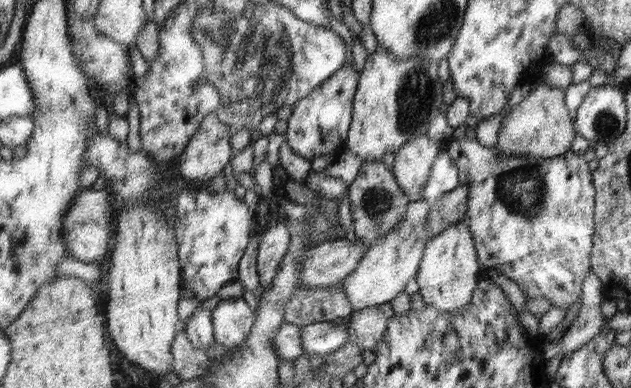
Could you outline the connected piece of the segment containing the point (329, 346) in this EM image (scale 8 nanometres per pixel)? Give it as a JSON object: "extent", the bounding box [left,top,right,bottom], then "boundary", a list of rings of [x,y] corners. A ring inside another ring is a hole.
{"extent":[302,321,351,357],"boundary":[[[323,321],[302,326],[302,348],[311,357],[336,352],[348,340],[351,329],[348,323]]]}

